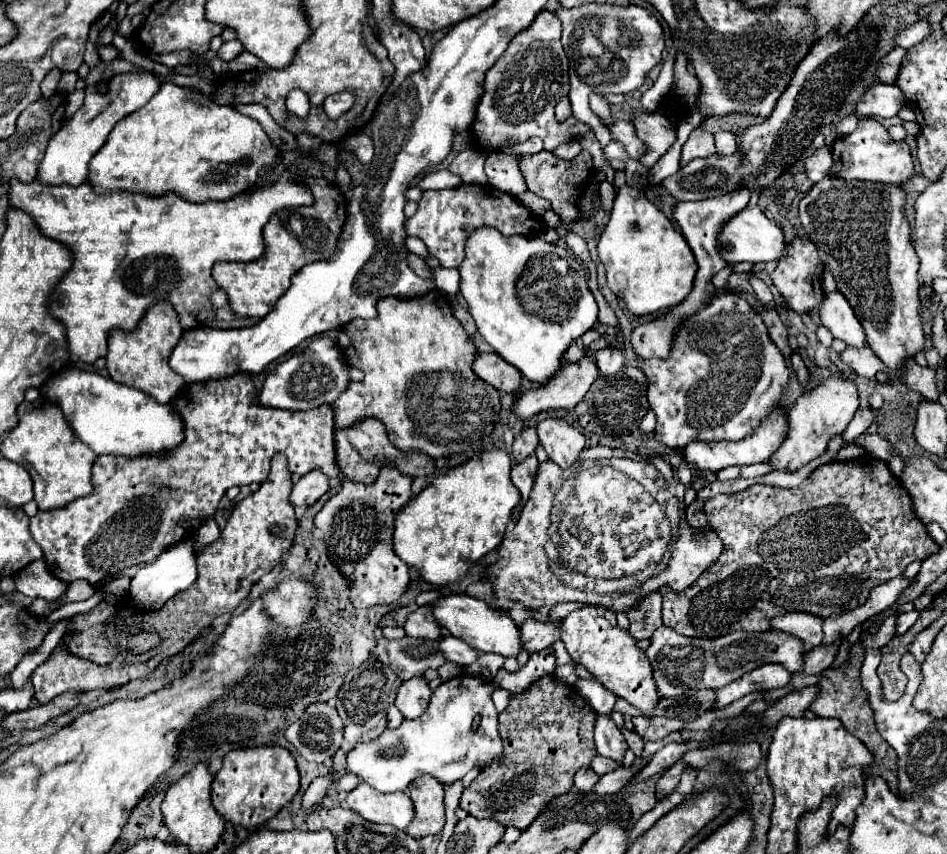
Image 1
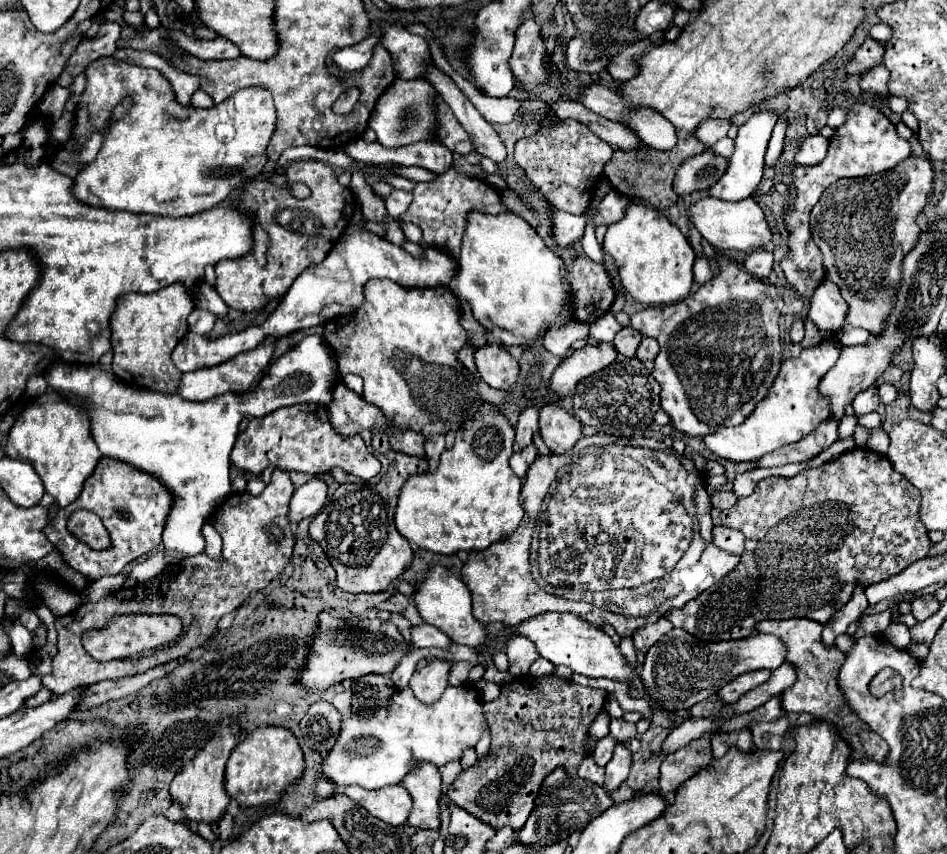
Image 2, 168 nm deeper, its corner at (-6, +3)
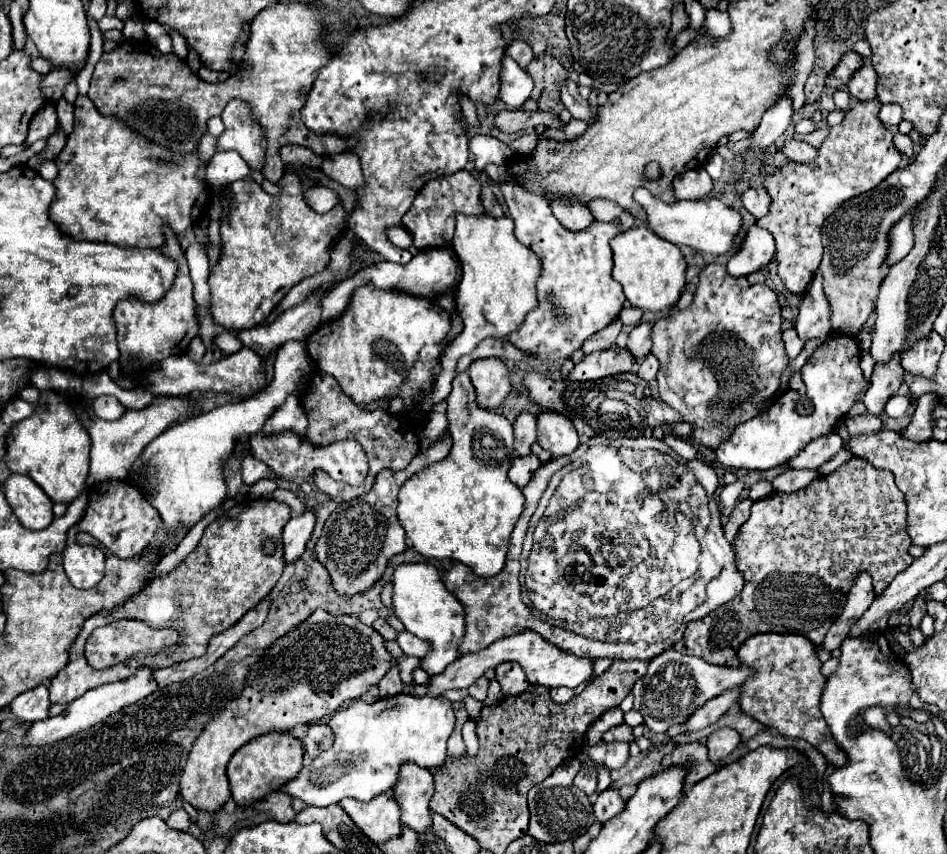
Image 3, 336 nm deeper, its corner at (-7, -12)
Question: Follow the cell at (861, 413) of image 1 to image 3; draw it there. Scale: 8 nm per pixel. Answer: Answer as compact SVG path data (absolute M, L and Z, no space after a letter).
M900 355L892 359L892 363L876 365L872 373L870 387L862 399L870 415L880 415L884 411L886 401L896 393L896 389L902 383L902 367L900 367Z

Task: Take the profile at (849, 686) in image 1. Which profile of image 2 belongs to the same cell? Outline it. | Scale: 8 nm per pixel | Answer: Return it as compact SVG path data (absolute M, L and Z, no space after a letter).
M791 618L791 620L761 620L759 624L755 624L755 630L761 634L775 634L787 648L785 662L789 662L797 672L797 682L791 688L783 690L781 694L781 708L785 712L795 714L807 712L813 714L817 720L833 724L839 736L843 736L843 740L851 744L851 758L867 756L877 762L883 762L889 754L889 746L881 736L875 736L875 732L851 712L851 708L845 704L843 694L839 692L837 674L845 660L845 654L836 646L827 647L821 642L823 626L807 618Z

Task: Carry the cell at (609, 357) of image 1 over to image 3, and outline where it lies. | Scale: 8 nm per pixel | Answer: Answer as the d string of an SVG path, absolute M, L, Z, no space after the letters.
M640 323L640 325L636 325L636 327L630 331L626 349L632 353L632 357L634 357L636 361L642 361L642 359L650 353L650 347L652 347L650 327L652 327L650 323Z

